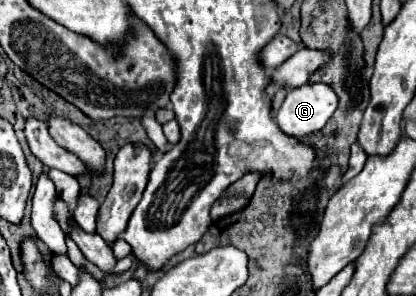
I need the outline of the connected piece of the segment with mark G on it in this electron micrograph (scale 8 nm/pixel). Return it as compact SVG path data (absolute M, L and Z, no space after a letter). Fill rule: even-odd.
M324 82L292 88L278 110L278 126L286 134L302 138L322 130L336 108L338 96Z

